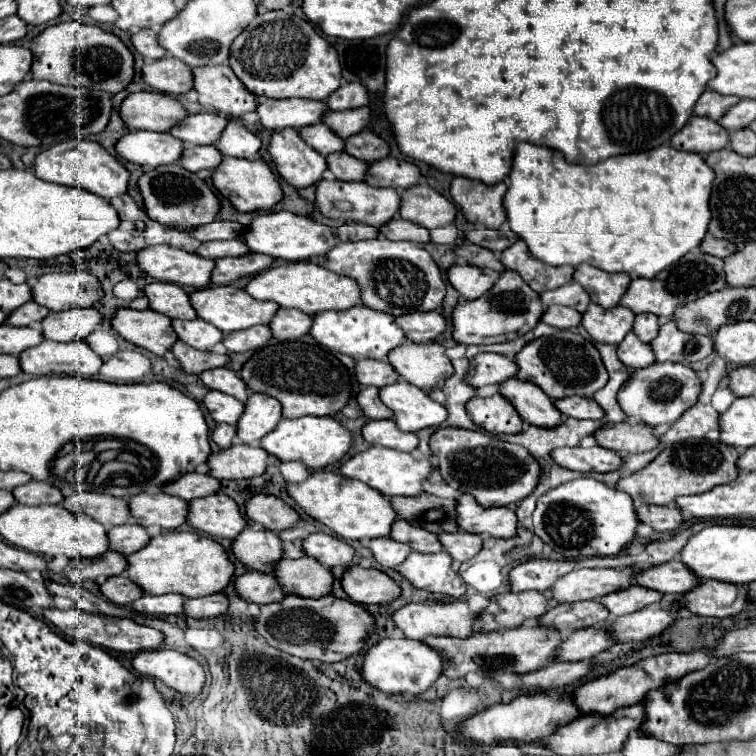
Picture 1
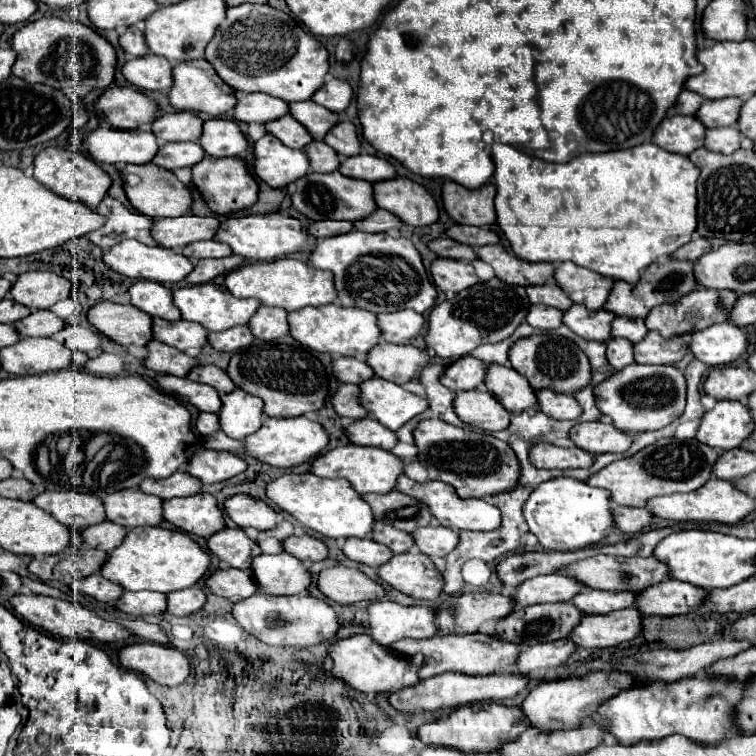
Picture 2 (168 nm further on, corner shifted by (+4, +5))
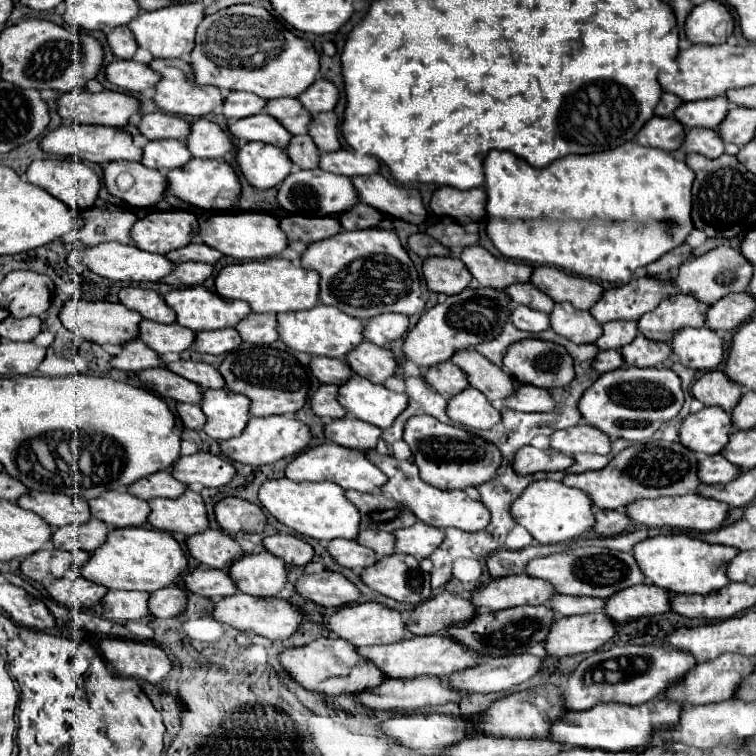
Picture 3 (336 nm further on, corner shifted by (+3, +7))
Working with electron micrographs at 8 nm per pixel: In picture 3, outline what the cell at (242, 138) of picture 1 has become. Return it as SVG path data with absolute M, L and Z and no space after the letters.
M202 117L192 123L186 147L192 153L192 157L222 159L228 151L232 151L232 141L226 131L222 131L216 123Z

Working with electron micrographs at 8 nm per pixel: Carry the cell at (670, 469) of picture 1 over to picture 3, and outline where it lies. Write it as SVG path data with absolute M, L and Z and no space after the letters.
M646 441L646 443L632 443L622 453L618 453L604 469L598 471L584 471L584 473L568 473L562 479L564 485L576 487L584 491L590 501L600 509L624 509L624 505L644 497L644 495L686 495L694 493L700 485L696 477L696 453L690 453L682 443L668 443L668 441Z

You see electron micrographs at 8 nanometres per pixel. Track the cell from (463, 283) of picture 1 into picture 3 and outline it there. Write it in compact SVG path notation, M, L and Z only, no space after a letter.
M426 257L422 263L422 273L428 289L444 295L464 291L472 279L466 265L452 257Z

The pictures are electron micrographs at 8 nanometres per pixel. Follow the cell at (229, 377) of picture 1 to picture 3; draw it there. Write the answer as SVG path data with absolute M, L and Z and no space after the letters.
M176 361L176 363L170 363L168 369L176 375L182 375L188 381L196 383L200 389L222 389L224 387L224 381L222 381L222 375L218 373L218 369L214 369L212 365L206 365L206 363Z

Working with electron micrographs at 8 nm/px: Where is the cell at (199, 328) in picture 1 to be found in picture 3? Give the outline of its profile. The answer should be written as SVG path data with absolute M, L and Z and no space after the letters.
M142 321L138 339L142 339L150 349L154 349L162 363L168 365L179 361L182 351L192 347L194 333L186 327L178 327L176 323L162 325L154 321Z

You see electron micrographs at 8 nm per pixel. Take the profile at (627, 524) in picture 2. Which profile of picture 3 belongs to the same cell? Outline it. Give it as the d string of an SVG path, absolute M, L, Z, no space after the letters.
M598 509L594 513L596 525L594 531L602 537L610 537L616 533L622 533L630 527L630 519L622 513L622 511L606 511L606 509Z

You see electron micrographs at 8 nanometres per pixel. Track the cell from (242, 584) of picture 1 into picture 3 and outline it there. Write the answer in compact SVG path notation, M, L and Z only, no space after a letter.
M198 567L196 571L188 573L184 577L184 587L190 593L210 597L210 599L222 599L226 595L234 595L234 581L230 579L228 571L222 569L210 569L210 567Z

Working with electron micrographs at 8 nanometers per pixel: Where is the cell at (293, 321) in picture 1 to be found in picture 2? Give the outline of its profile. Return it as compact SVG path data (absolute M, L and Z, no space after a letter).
M259 307L253 319L249 321L249 327L257 339L263 341L275 341L289 333L289 321L287 311L281 307Z

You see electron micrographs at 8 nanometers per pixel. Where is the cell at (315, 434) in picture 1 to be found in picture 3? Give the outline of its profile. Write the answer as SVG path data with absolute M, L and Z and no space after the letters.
M272 415L272 417L250 417L248 425L244 427L242 435L234 439L220 441L220 451L224 457L246 463L246 465L266 465L266 463L276 463L278 459L292 457L300 453L304 447L308 447L312 435L310 429L300 423L298 419L288 419L284 415Z

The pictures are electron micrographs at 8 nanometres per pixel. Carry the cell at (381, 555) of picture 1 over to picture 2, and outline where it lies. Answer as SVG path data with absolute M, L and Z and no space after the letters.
M359 537L347 539L343 545L343 551L349 559L371 565L371 567L381 567L393 557L393 551L387 545L367 539L367 537L365 539L359 539Z

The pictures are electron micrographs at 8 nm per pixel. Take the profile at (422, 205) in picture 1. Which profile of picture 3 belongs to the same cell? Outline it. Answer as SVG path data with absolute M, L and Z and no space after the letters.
M378 173L352 177L352 185L358 193L358 199L378 209L380 213L388 213L396 219L404 219L416 225L426 221L426 207L422 205L420 193L416 189L394 185Z

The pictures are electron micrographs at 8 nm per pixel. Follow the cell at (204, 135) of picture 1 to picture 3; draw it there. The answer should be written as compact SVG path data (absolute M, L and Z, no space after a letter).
M162 111L142 115L138 123L138 131L146 139L176 139L176 141L186 141L186 133L190 133L190 125L182 117L166 115Z

